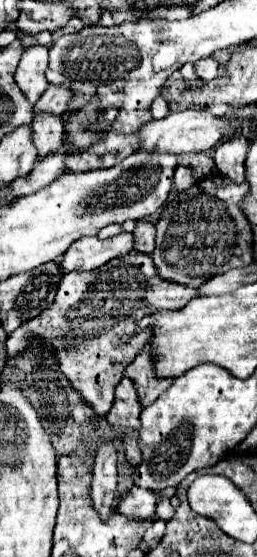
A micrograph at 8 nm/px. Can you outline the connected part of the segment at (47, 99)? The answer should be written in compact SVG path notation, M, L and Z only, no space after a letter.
M49 85L47 91L43 93L43 97L33 107L33 119L39 113L63 115L63 111L67 109L67 103L69 101L71 101L71 93L67 93L67 89L59 89L57 85Z

